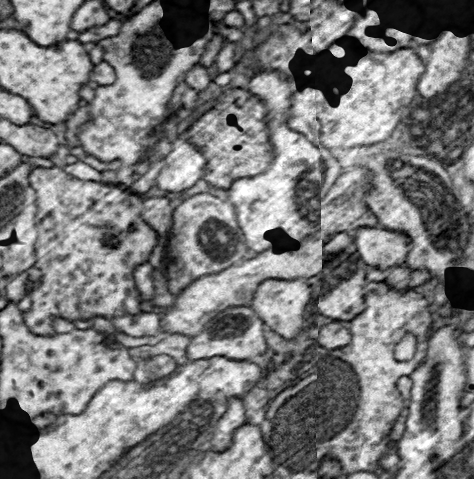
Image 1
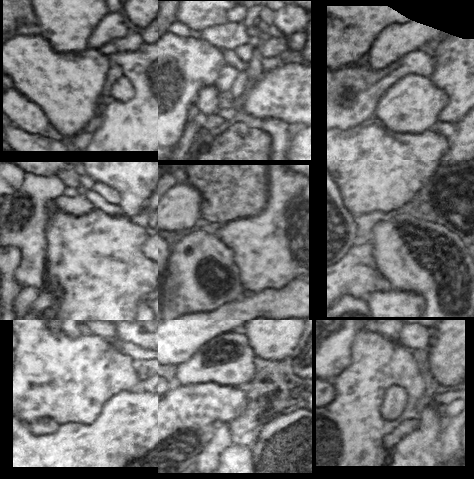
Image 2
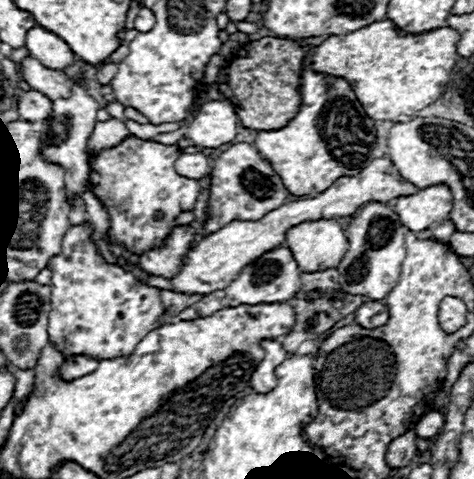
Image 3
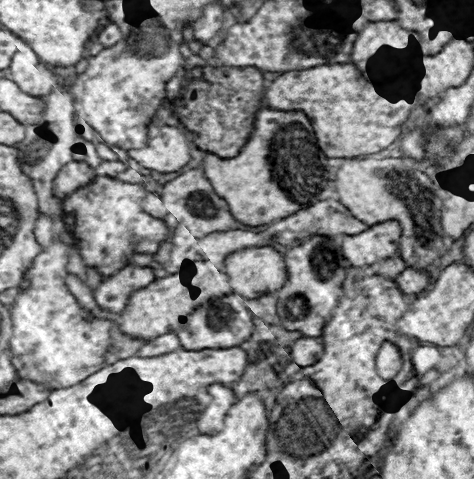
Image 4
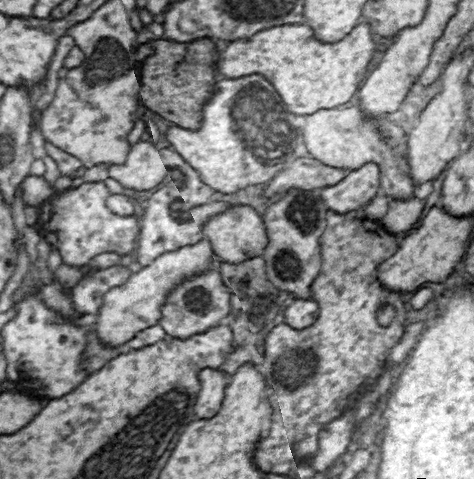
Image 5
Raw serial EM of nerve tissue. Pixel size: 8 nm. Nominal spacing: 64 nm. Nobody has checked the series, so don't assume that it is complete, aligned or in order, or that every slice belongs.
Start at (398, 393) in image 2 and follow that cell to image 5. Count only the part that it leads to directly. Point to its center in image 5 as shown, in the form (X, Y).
(386, 316)

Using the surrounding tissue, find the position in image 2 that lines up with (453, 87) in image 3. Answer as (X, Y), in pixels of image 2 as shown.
(434, 184)

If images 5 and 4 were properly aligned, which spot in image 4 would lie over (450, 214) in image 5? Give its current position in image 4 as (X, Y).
(465, 276)

